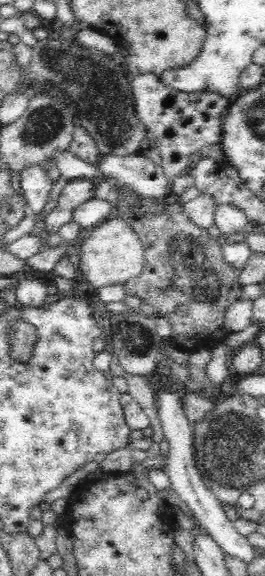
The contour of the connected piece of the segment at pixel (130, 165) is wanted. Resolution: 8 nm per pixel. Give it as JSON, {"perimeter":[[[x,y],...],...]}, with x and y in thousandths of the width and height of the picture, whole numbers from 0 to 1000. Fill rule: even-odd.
{"perimeter":[[[525,267],[475,269],[475,273],[445,273],[442,269],[385,269],[385,280],[362,286],[362,293],[419,313],[475,318],[498,325],[521,340],[551,347],[615,349],[630,342],[645,342],[634,309],[600,286],[577,280],[558,280]]]}

